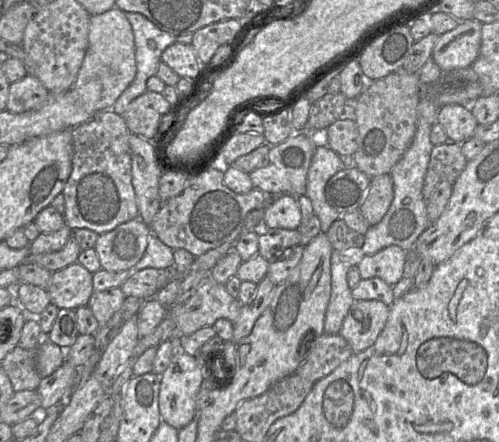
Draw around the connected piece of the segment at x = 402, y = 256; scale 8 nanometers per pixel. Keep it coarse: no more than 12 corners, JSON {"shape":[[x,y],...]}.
{"shape":[[390,245],[358,264],[362,279],[390,286],[404,276],[407,252]]}

